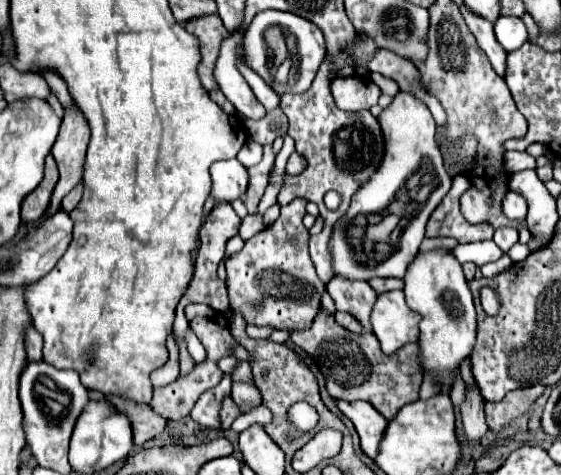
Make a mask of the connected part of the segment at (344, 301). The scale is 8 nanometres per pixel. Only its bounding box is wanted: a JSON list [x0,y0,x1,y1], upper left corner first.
[327,275,377,331]

